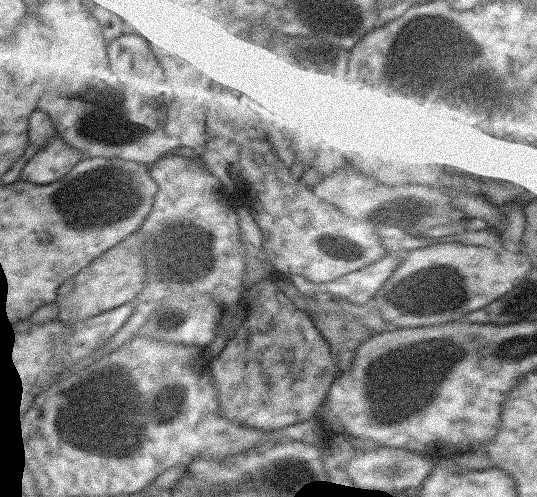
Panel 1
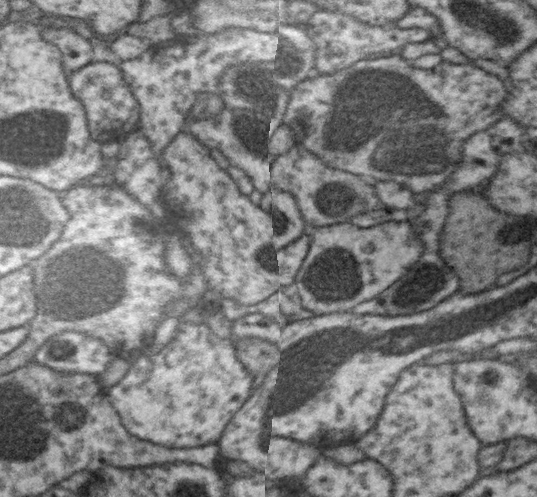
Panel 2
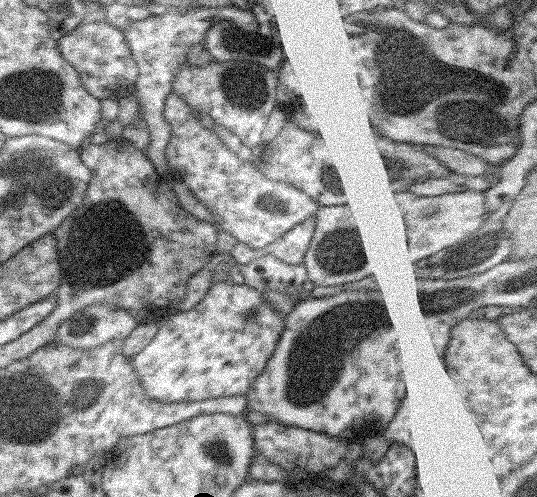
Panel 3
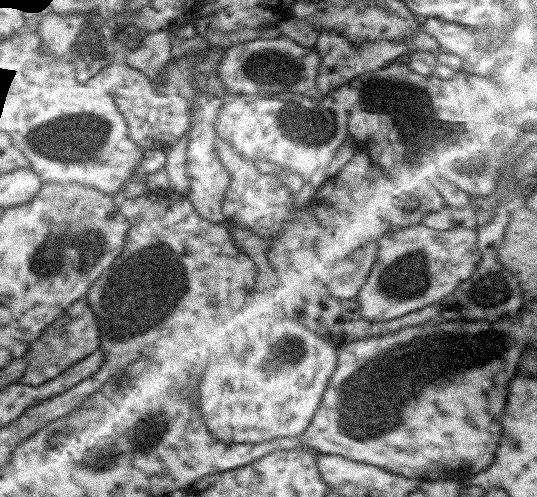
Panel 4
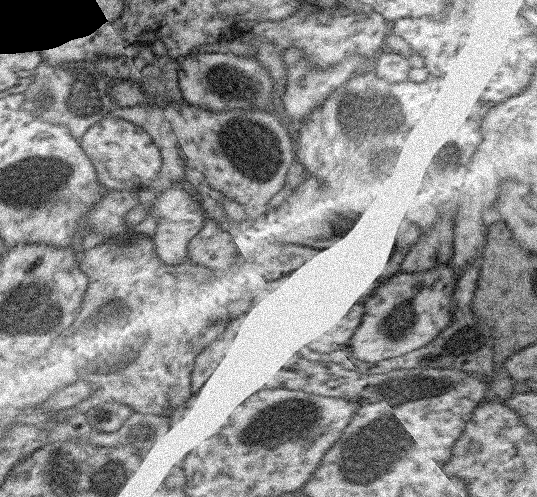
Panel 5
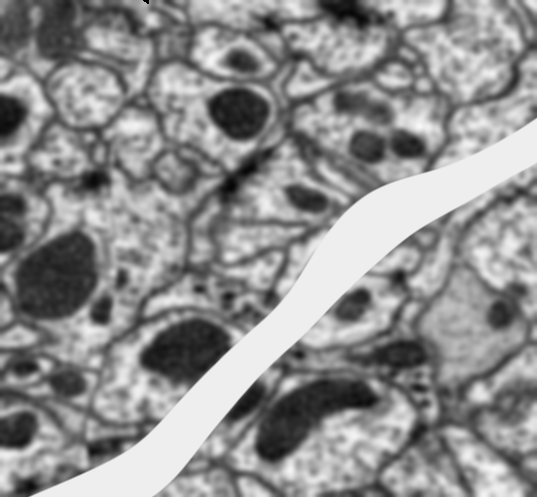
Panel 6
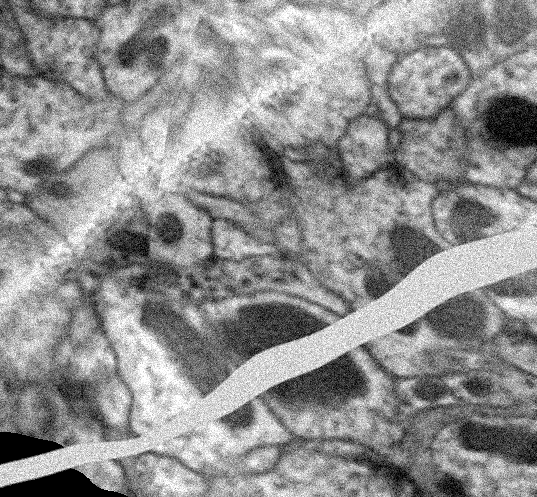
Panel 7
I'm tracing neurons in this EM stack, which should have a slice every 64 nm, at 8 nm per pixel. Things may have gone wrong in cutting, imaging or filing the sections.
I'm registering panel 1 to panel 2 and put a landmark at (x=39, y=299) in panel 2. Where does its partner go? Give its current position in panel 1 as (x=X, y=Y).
(x=143, y=272)

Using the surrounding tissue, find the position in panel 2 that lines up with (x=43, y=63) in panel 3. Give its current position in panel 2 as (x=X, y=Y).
(x=47, y=102)

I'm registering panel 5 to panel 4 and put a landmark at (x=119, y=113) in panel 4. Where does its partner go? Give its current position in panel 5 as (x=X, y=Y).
(x=89, y=155)

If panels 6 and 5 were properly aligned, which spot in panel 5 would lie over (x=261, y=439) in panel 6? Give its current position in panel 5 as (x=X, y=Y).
(x=342, y=465)

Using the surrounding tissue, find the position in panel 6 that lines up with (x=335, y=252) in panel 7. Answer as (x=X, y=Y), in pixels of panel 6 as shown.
(x=158, y=252)

